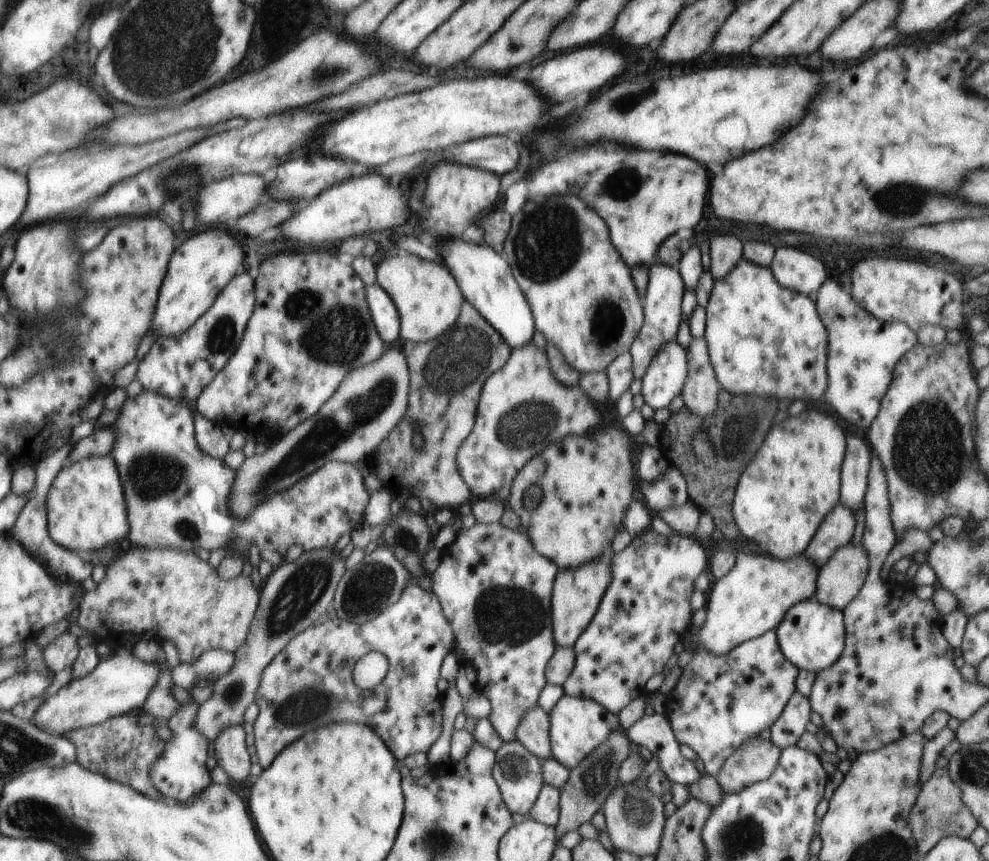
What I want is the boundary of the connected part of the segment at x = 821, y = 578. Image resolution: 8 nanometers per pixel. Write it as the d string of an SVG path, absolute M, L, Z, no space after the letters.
M861 543L848 544L836 549L830 560L823 564L817 576L816 600L843 610L860 592L869 571L869 556Z

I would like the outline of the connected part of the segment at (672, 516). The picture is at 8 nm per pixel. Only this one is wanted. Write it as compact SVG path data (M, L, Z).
M693 501L686 502L682 506L673 506L654 512L653 516L660 516L668 526L678 535L687 537L696 536L698 520L701 510Z

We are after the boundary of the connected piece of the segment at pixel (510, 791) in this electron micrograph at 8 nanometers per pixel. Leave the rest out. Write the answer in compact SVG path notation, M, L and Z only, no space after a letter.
M506 741L495 752L496 764L493 766L493 777L499 786L506 808L512 814L529 815L545 780L541 761L531 753L520 741Z

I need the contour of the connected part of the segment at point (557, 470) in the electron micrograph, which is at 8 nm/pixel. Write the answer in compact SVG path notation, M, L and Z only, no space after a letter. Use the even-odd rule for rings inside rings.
M609 424L608 426L600 426L596 428L598 432L592 434L590 438L580 438L580 436L568 436L561 441L551 443L548 448L545 448L539 455L536 455L532 460L529 460L522 470L515 476L512 483L511 493L508 498L509 502L506 506L516 512L520 517L521 525L527 528L529 539L533 544L533 549L536 549L542 556L549 558L555 562L560 569L575 569L577 566L583 565L585 562L602 557L602 554L609 555L611 553L610 546L616 534L616 527L620 524L626 507L634 498L634 491L636 489L636 478L638 474L634 471L634 466L630 462L630 440L633 439L628 432L624 434L622 430L618 429L615 425Z

